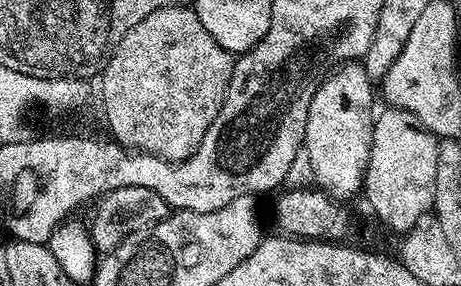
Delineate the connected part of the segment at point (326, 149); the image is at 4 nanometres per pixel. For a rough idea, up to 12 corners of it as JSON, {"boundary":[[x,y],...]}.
{"boundary":[[362,61],[328,74],[303,145],[318,189],[363,189],[377,117]]}

